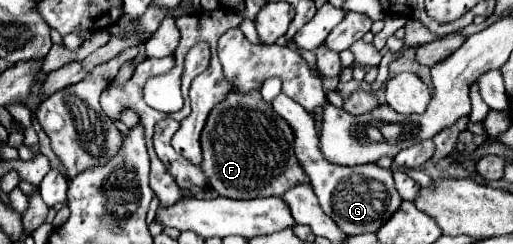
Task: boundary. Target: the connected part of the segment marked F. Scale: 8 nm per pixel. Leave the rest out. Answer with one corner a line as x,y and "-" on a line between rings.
259,91
245,95
229,93
227,99
209,113
205,131
201,131
201,149
201,169
209,179
209,187
229,199
279,197
295,183
309,181
295,159
289,125
271,109
271,103
261,99

